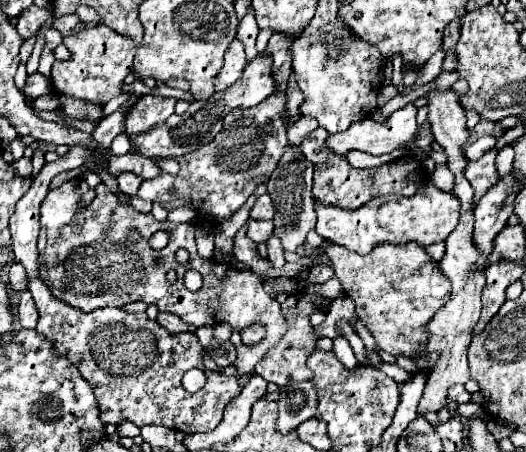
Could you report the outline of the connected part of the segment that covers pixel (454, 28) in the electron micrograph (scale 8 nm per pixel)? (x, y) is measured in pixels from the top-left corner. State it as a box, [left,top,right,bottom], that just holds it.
[442,18,460,50]

